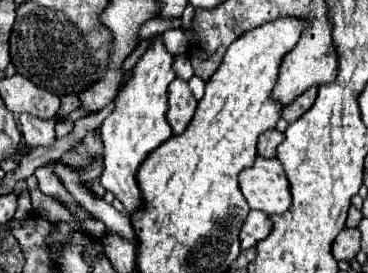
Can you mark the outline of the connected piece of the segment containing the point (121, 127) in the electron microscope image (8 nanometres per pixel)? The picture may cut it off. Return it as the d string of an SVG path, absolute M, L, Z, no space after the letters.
M156 37L140 61L134 65L134 75L126 81L116 99L116 109L102 123L102 141L104 141L104 169L100 183L104 189L112 191L116 199L122 201L128 215L134 215L144 207L142 191L138 187L138 169L148 157L150 151L160 147L166 139L172 137L172 127L166 121L168 109L168 85L176 73L172 71L172 55L166 51L162 37Z

